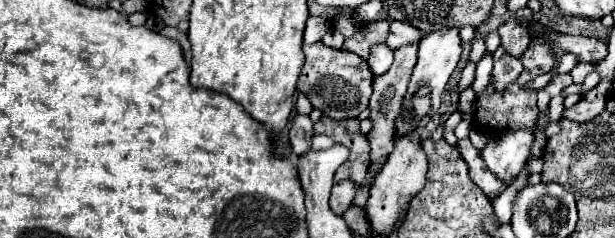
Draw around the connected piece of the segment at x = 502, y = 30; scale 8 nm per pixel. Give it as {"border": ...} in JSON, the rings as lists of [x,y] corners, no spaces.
{"border":[[[510,18],[504,24],[500,24],[498,34],[502,40],[502,48],[514,58],[520,58],[530,44],[530,34],[526,32],[524,22],[518,22],[516,18]]]}

